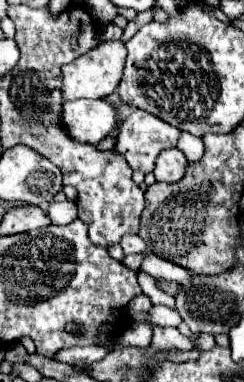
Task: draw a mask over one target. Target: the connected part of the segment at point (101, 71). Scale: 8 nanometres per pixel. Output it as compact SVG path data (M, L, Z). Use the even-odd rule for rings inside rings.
M102 41L98 43L92 51L76 57L72 63L62 67L62 75L64 75L64 99L72 101L72 99L80 99L80 97L88 97L88 99L100 99L106 97L110 93L114 93L122 81L122 73L124 73L124 61L126 61L126 47L124 41Z

